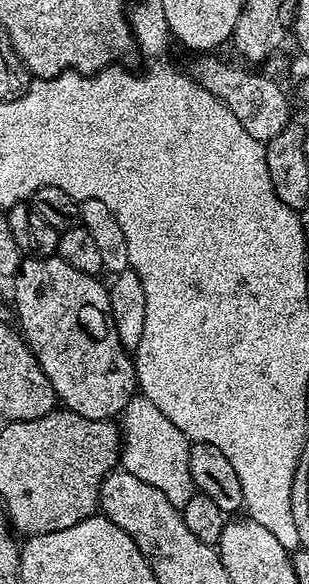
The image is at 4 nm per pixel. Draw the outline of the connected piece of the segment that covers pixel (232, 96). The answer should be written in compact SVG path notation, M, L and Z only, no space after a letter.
M202 54L194 64L192 75L208 94L216 94L232 114L236 114L240 126L252 134L252 138L260 141L268 141L275 138L287 123L292 120L290 114L290 100L286 97L286 92L270 76L261 76L258 70L245 72L242 68L233 68L230 64L225 64L222 60L217 60L217 55Z

